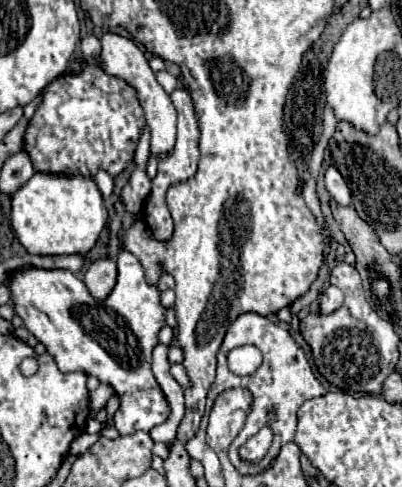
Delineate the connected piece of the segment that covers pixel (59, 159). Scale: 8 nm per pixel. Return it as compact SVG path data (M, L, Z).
M88 61L82 73L64 73L54 79L46 91L42 105L36 109L34 117L28 123L24 135L24 149L28 151L36 171L50 171L50 173L82 173L86 177L94 177L98 169L106 169L112 177L120 175L126 165L134 159L134 149L138 145L140 129L144 127L142 107L136 99L136 91L122 83L122 79L114 79L106 75L100 65Z

